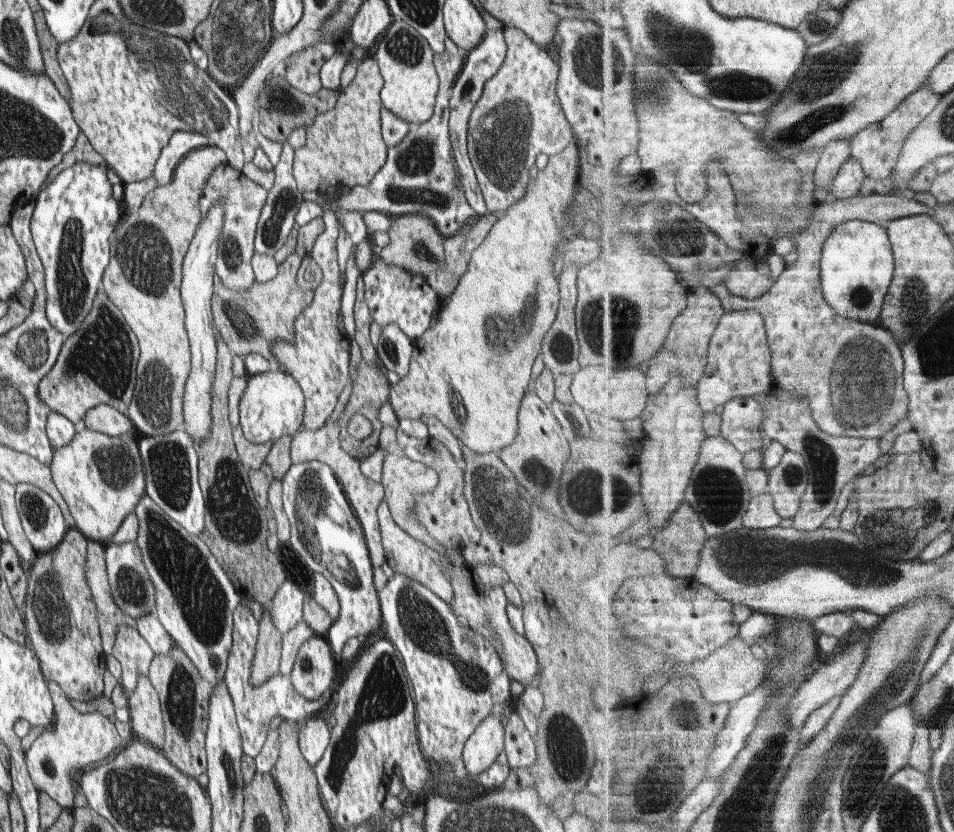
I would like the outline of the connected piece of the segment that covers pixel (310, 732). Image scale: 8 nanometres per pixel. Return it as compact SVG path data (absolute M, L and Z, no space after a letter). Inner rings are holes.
M310 717L299 730L299 747L303 757L314 766L329 745L331 732L324 718Z

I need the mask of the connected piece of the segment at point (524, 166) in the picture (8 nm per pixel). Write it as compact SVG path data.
M505 27L503 35L508 43L506 58L500 70L484 85L482 96L470 115L470 130L468 130L469 157L480 190L489 212L499 215L524 196L536 154L558 154L574 142L573 130L557 95L559 66L551 61L551 52L532 42L520 28Z

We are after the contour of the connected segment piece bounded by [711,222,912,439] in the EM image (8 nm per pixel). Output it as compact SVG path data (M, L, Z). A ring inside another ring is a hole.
M819 222L808 225L801 236L800 257L784 273L764 298L746 298L733 293L726 284L711 289L720 295L729 311L758 309L767 316L773 350L775 377L800 400L810 400L814 418L830 434L844 437L880 439L911 415L912 396L905 383L906 358L902 345L892 331L877 323L866 323L840 314L826 298L823 285L823 258L835 225Z

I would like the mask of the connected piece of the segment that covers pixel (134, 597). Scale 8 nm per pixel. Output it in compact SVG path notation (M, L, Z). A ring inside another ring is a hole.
M134 541L106 544L105 561L110 588L118 608L134 619L153 613L156 606L156 589L137 544Z

